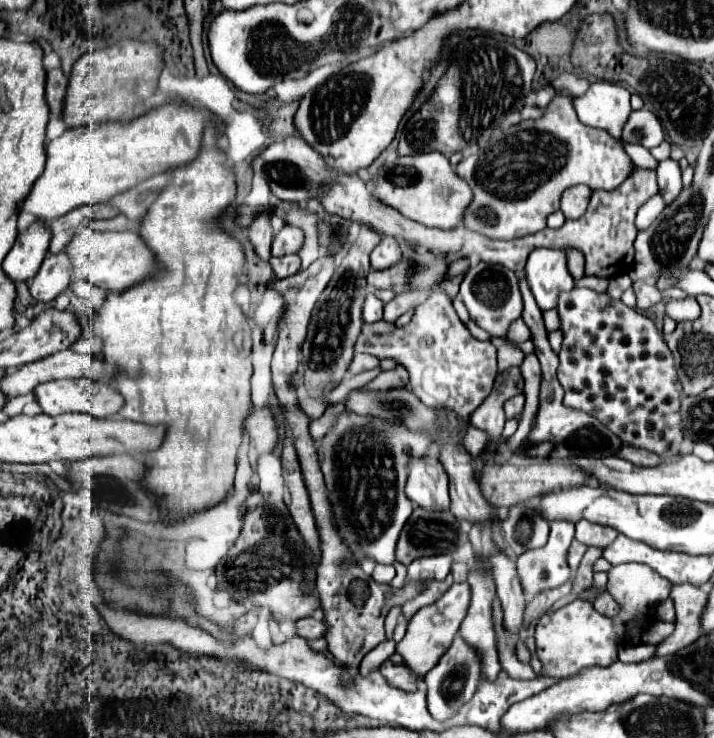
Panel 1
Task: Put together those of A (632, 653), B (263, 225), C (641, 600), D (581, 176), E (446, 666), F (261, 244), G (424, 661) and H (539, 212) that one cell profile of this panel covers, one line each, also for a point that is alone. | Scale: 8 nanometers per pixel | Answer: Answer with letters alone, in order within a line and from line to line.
A
B F
C
D H
E
G

